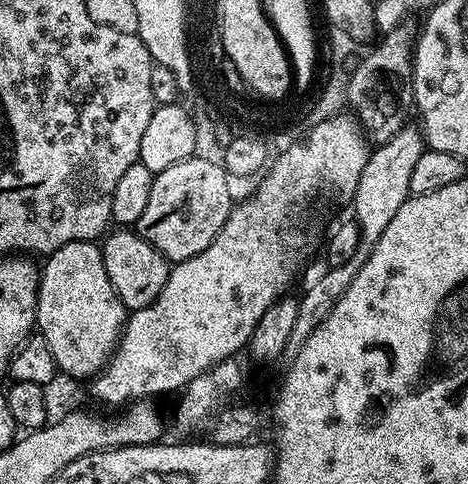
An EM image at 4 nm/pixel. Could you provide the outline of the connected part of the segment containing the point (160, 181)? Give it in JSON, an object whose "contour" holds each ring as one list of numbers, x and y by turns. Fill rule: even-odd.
{"contour":[[196,155,155,174,149,203,137,226,140,237,147,240,168,262,184,261,209,247,221,231,233,208,229,174,218,160]]}

